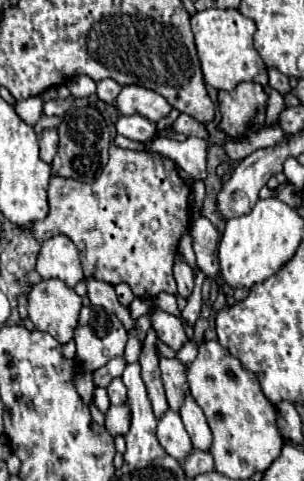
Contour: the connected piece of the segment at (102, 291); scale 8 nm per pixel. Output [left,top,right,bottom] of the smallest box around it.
[85,276,135,330]

